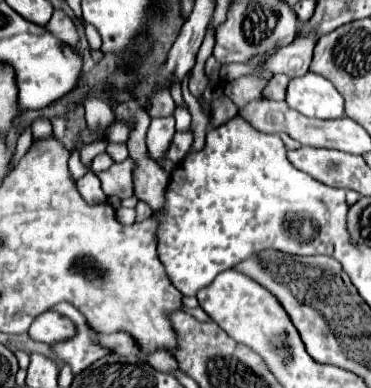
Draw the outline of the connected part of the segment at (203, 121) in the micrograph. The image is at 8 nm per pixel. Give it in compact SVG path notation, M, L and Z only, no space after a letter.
M187 73L182 82L182 96L188 106L188 110L192 116L192 122L190 129L194 134L194 142L189 153L197 152L202 150L205 145L206 132L208 132L210 127L210 119L206 116L198 103L197 99L190 94L188 89L188 82L191 73Z

